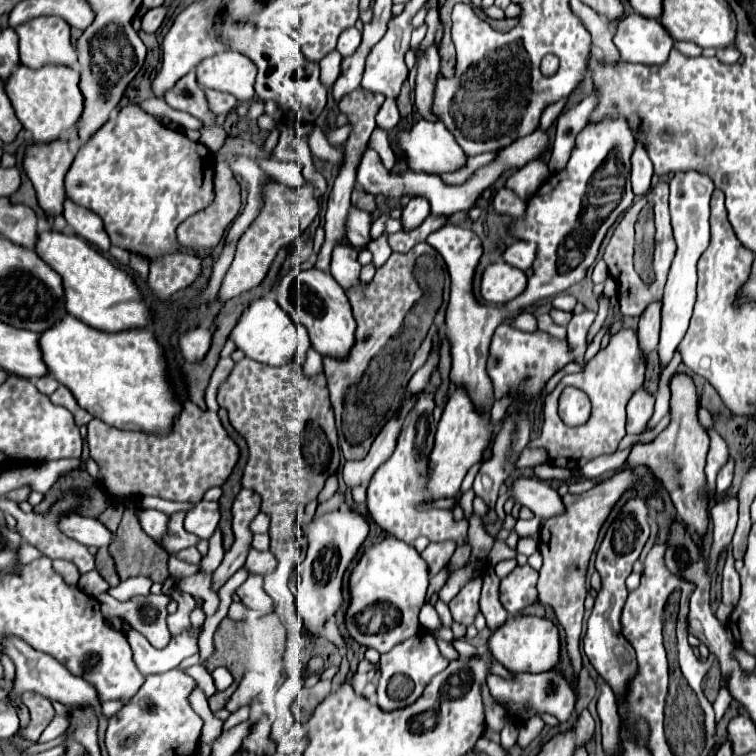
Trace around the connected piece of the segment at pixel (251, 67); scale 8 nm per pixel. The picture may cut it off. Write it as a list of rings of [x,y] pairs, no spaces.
[[[224,51],[206,57],[196,67],[198,83],[210,89],[228,91],[238,101],[254,99],[254,77],[256,65],[238,51]]]

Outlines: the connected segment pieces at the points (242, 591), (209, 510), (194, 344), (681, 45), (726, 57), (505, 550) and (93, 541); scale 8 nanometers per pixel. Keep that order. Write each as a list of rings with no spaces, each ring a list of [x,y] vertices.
[[[250,575],[240,587],[238,587],[238,597],[246,609],[252,611],[262,611],[264,607],[270,605],[270,597],[264,591],[264,581],[260,575]]]
[[[200,501],[192,511],[186,513],[184,529],[198,535],[200,539],[210,539],[220,521],[220,509],[214,501]]]
[[[204,327],[190,329],[188,333],[184,333],[180,337],[180,353],[190,363],[202,361],[206,357],[206,353],[210,351],[210,345],[212,345],[212,331],[204,329]]]
[[[676,41],[674,47],[676,47],[682,55],[686,55],[686,57],[698,57],[698,55],[702,55],[702,47],[698,47],[698,45],[690,43],[690,41]]]
[[[726,47],[726,49],[718,49],[716,57],[724,63],[736,63],[740,59],[740,51],[736,47]]]
[[[497,540],[495,541],[489,555],[487,562],[491,566],[495,566],[498,562],[506,559],[515,558],[517,552],[513,549],[510,549],[505,541]]]
[[[72,515],[70,519],[62,519],[64,523],[60,525],[62,531],[66,531],[66,535],[70,535],[72,539],[78,539],[80,543],[88,545],[88,547],[108,547],[116,541],[116,535],[106,529],[104,523],[100,523],[98,519],[92,517],[84,517],[84,515]]]

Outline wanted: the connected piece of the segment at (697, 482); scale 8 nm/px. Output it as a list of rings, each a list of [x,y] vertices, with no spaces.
[[[676,373],[670,379],[670,423],[668,427],[652,441],[652,443],[638,443],[632,447],[628,463],[634,465],[648,465],[650,471],[664,483],[664,487],[670,493],[670,499],[680,515],[680,519],[692,527],[702,539],[710,525],[710,497],[714,497],[714,491],[706,489],[706,453],[710,445],[708,431],[698,421],[698,391],[690,375]]]

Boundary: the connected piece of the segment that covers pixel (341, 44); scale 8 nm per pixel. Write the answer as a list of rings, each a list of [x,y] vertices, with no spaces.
[[[350,27],[340,35],[336,49],[342,53],[342,57],[348,57],[360,47],[360,43],[362,43],[362,33],[356,27]]]

